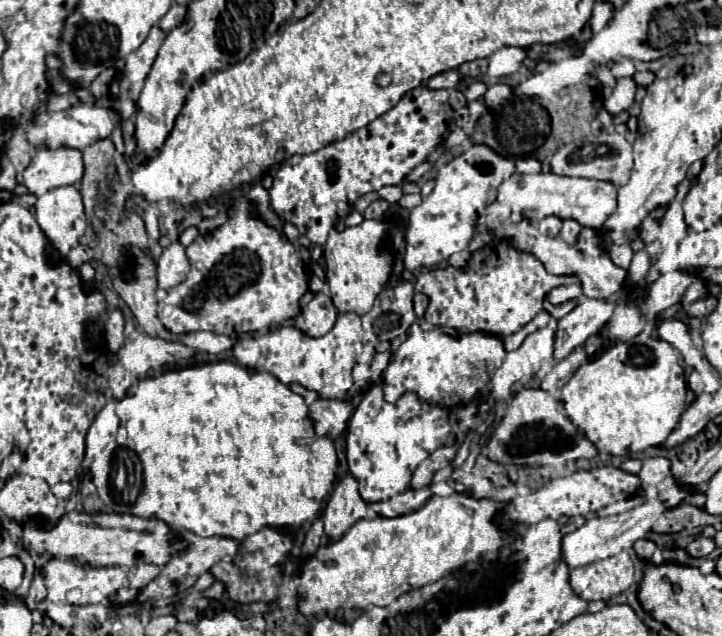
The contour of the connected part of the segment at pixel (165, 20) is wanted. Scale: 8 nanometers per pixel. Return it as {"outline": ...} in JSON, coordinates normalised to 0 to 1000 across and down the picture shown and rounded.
{"outline":[[[238,8],[235,17],[224,27],[224,33],[219,36],[224,49],[235,49],[241,42],[247,42],[252,33],[255,33],[255,24],[258,24],[258,14],[249,11],[249,8]]]}

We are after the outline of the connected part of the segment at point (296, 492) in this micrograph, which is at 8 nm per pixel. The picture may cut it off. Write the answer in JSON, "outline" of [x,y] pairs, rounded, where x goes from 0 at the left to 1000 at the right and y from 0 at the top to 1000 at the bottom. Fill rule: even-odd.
{"outline":[[[299,568],[299,571],[280,571],[266,574],[244,583],[227,583],[219,593],[199,593],[191,599],[191,605],[183,608],[183,621],[175,621],[163,631],[169,640],[166,656],[166,684],[161,684],[161,697],[150,700],[127,728],[125,728],[125,750],[130,756],[136,781],[147,791],[150,800],[158,807],[183,807],[202,816],[222,816],[238,829],[238,835],[260,835],[271,844],[319,844],[324,851],[335,851],[363,829],[380,829],[380,832],[404,832],[416,829],[421,819],[432,819],[460,766],[460,756],[465,750],[465,703],[463,693],[454,687],[438,687],[427,659],[429,640],[424,637],[421,624],[407,618],[399,605],[388,602],[374,586],[366,583],[346,583],[324,568]]]}

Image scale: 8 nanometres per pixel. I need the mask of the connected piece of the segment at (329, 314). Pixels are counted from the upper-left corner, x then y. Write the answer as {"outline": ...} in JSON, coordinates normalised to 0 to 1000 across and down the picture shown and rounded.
{"outline":[[[435,461],[432,473],[418,486],[416,498],[410,498],[407,511],[416,520],[421,520],[421,527],[446,530],[463,514],[465,498],[468,498],[468,489],[460,480],[457,467],[452,467],[446,461]]]}

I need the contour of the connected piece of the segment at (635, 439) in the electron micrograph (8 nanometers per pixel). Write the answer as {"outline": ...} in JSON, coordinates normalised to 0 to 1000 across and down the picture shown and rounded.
{"outline":[[[886,524],[875,539],[845,536],[837,542],[781,602],[773,631],[795,671],[825,700],[828,712],[861,722],[920,697],[956,637],[936,552],[903,524]]]}

